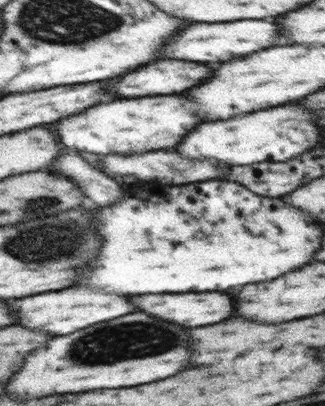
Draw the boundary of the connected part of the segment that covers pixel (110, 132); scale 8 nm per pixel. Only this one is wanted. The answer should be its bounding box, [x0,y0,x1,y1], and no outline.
[53,95,202,156]

